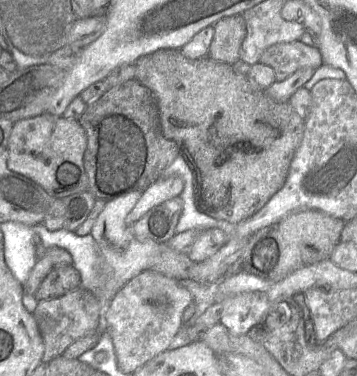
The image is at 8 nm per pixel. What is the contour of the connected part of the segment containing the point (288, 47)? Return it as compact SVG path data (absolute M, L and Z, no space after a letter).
M297 40L267 48L260 62L274 69L276 81L283 81L301 68L318 69L322 66L323 59L317 47Z

